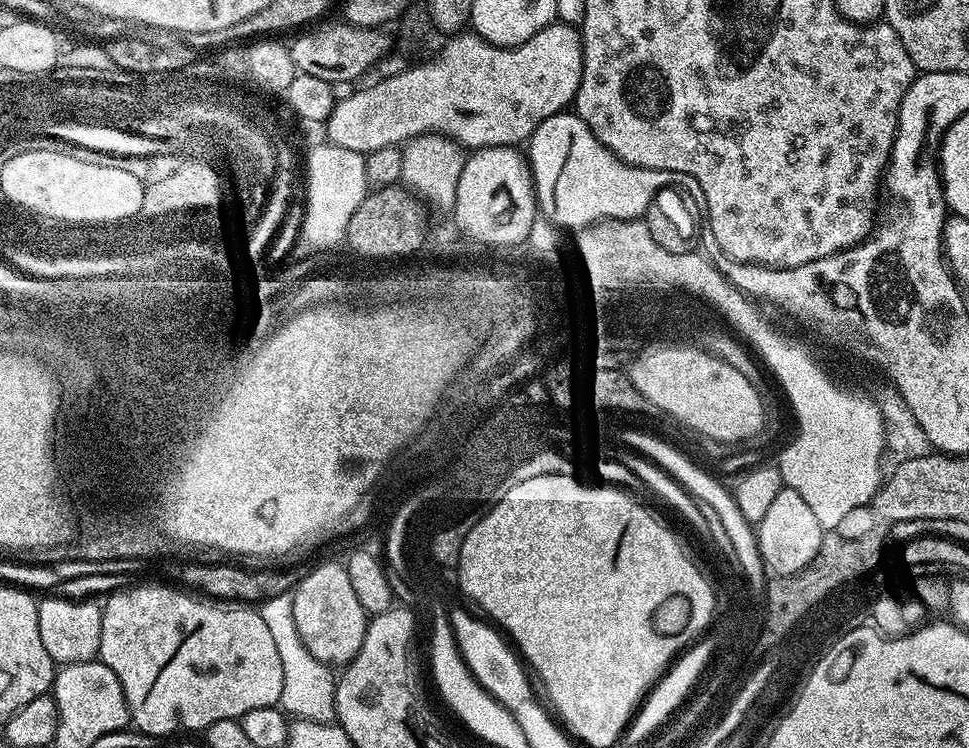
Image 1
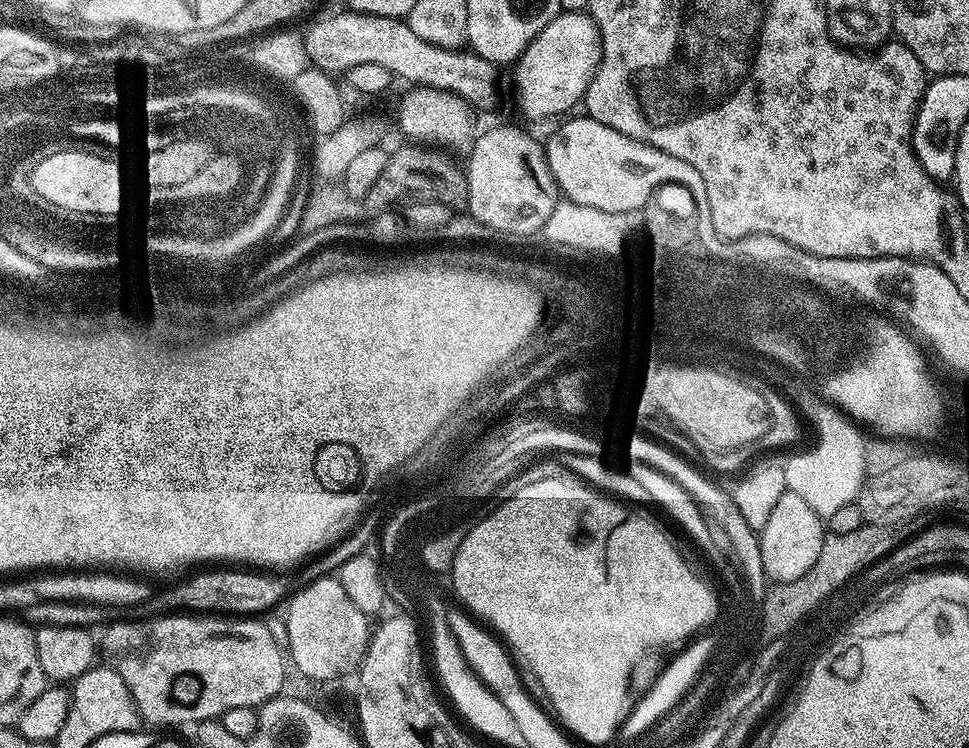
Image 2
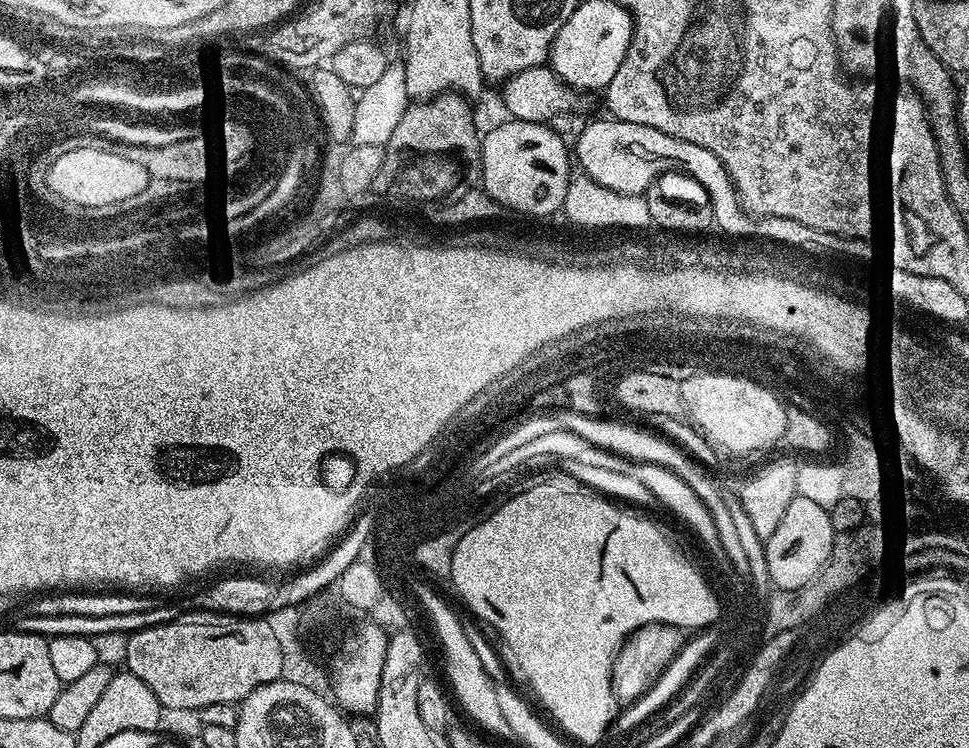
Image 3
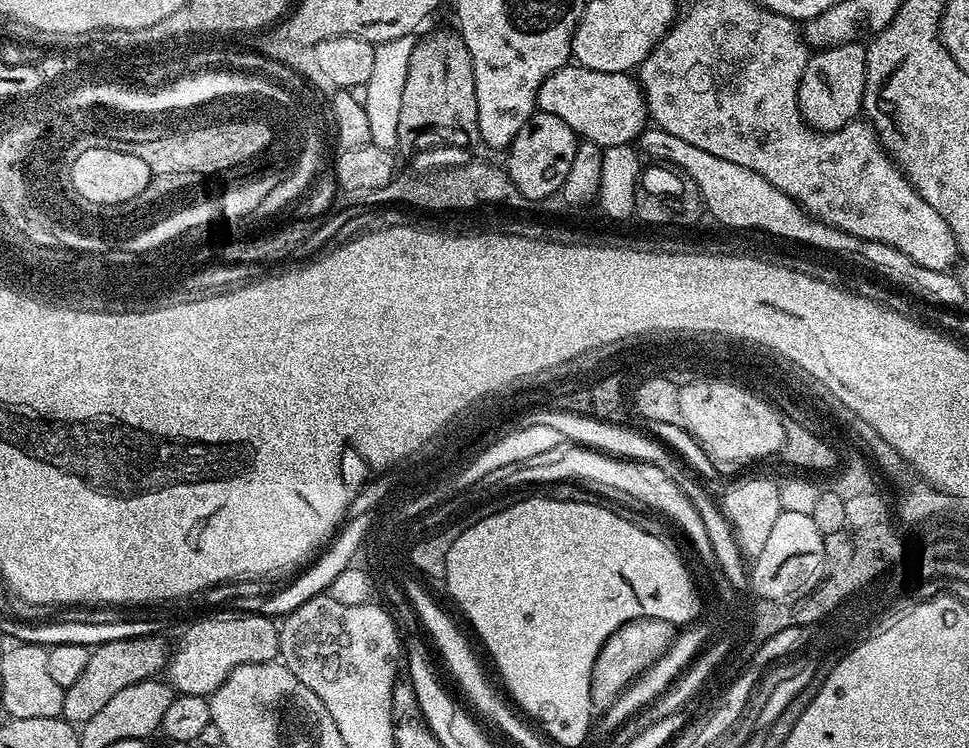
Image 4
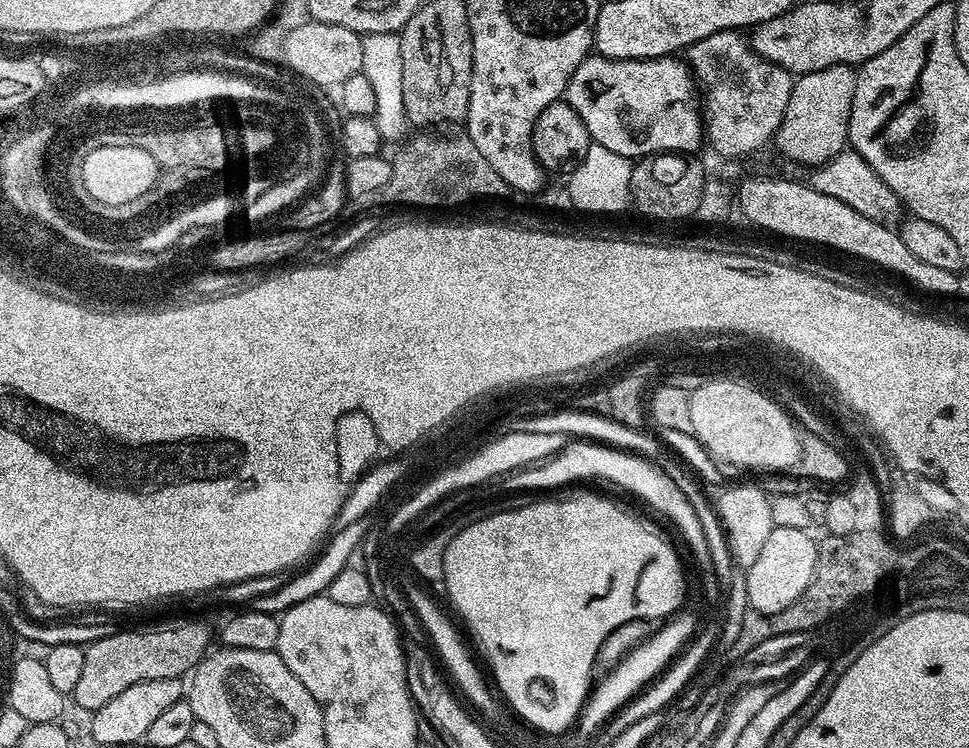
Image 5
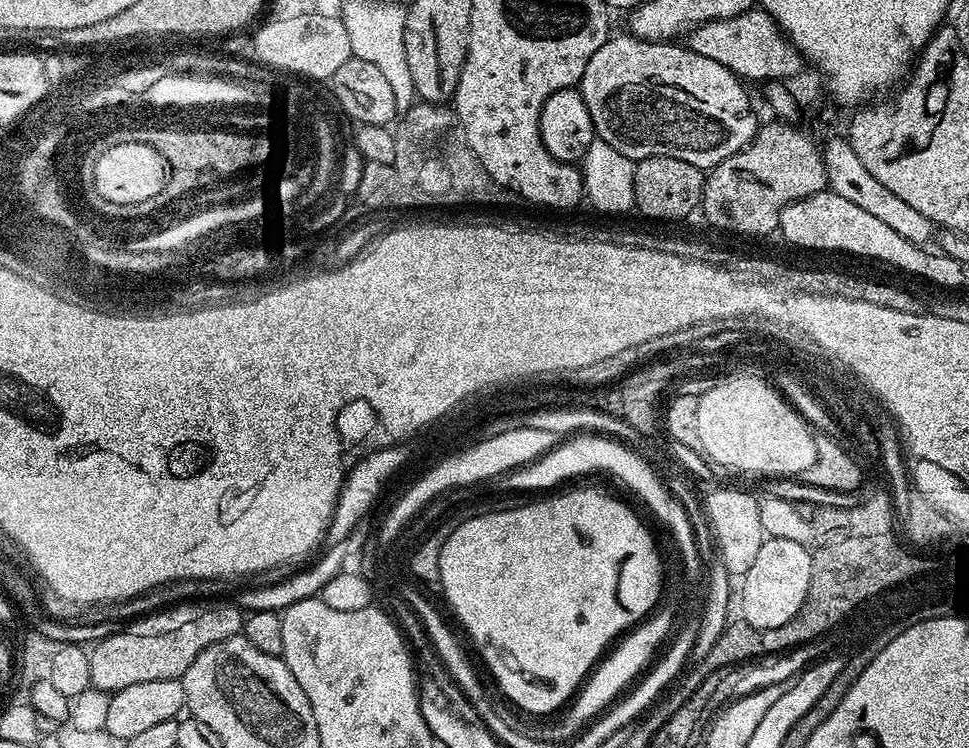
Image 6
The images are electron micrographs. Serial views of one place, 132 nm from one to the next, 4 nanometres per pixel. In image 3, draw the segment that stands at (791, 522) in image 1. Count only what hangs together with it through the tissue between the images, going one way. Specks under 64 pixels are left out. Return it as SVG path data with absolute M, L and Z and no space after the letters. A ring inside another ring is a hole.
M797 494L786 506L786 512L782 514L782 520L775 527L774 534L770 534L770 538L764 541L766 560L763 564L763 571L771 587L794 591L804 586L807 577L820 569L828 557L833 537L829 509L823 504Z

